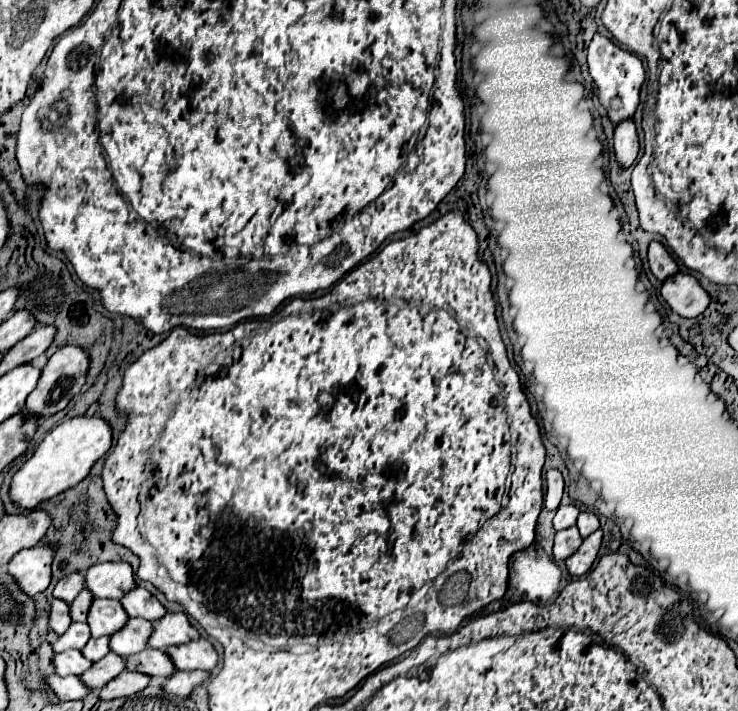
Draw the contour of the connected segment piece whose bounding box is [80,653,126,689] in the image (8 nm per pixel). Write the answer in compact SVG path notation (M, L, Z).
M108 653L104 659L96 661L92 665L92 669L88 669L88 673L82 673L80 679L86 685L92 685L92 689L102 689L106 683L110 683L122 671L126 671L126 661L116 653Z

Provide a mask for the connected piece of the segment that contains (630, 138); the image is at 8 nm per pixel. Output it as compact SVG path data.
M622 119L614 127L614 151L622 167L630 167L638 155L638 135L632 119Z

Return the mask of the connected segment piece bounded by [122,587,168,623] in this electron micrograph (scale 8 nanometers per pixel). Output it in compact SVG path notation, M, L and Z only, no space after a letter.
M138 587L132 593L128 593L128 597L124 597L122 605L130 617L148 615L148 621L152 621L152 623L160 621L168 613L166 607L144 587Z

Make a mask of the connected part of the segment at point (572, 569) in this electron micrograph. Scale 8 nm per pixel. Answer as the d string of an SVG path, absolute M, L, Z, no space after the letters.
M598 529L596 533L588 535L588 539L584 539L584 543L580 545L580 549L566 559L566 567L568 567L568 573L574 575L574 577L582 577L590 571L596 555L598 555L598 549L600 549L600 543L602 543L602 531Z

